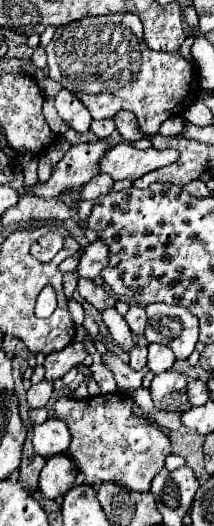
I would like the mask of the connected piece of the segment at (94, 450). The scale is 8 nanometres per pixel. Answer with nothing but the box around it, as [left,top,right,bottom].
[55,393,171,493]

